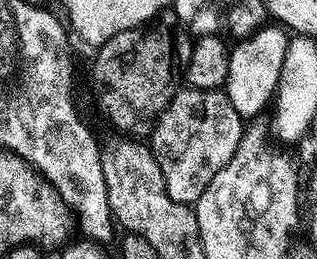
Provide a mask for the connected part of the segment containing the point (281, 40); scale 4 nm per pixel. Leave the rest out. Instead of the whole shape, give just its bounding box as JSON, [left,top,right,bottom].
[223,27,290,119]

